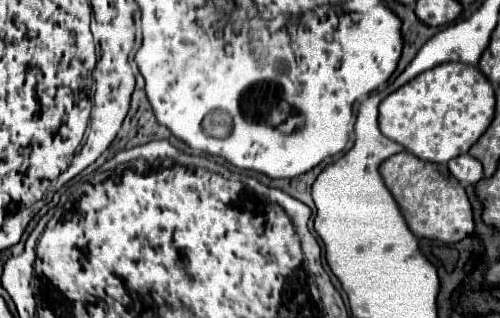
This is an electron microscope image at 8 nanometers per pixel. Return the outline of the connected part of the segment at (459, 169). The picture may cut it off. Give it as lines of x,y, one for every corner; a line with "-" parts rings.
469,154
453,158
449,162
449,172
465,184
477,184
479,180
483,180
483,164

